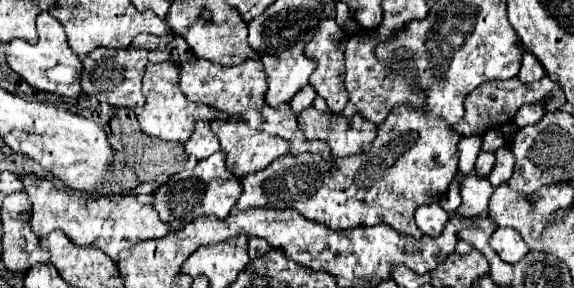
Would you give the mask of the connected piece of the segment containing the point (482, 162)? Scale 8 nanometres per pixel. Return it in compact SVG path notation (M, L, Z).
M481 153L481 155L477 157L475 171L479 173L479 177L489 177L493 165L495 165L495 155L493 155L493 153Z

